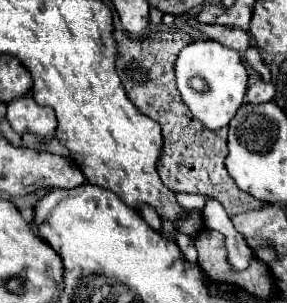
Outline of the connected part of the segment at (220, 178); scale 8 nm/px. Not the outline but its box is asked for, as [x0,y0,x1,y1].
[114,31,268,217]

